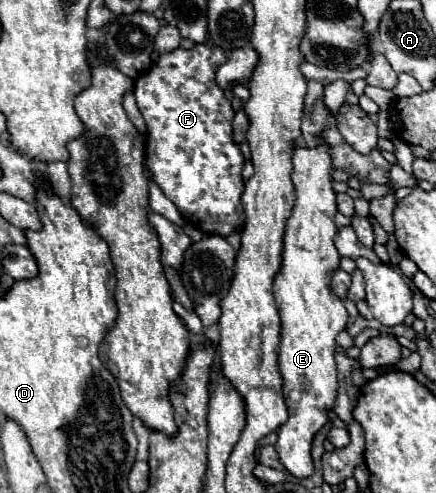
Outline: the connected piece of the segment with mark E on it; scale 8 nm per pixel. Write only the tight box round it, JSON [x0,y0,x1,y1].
[273,135,347,477]

